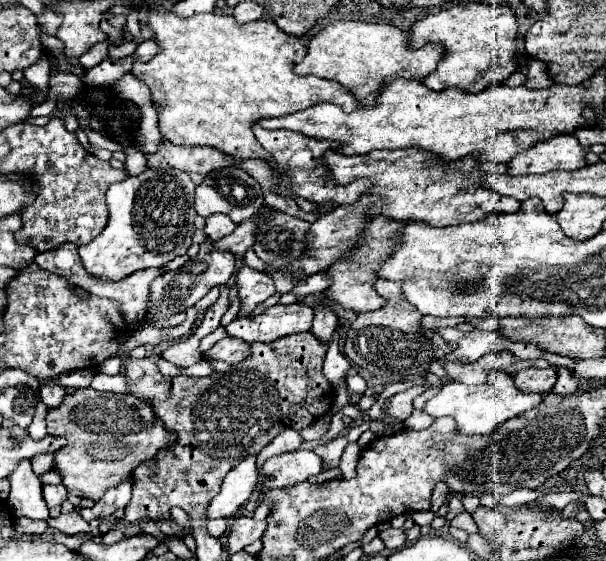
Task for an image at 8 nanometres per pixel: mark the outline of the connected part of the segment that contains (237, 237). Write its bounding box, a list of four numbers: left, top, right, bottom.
[212,218,256,256]

